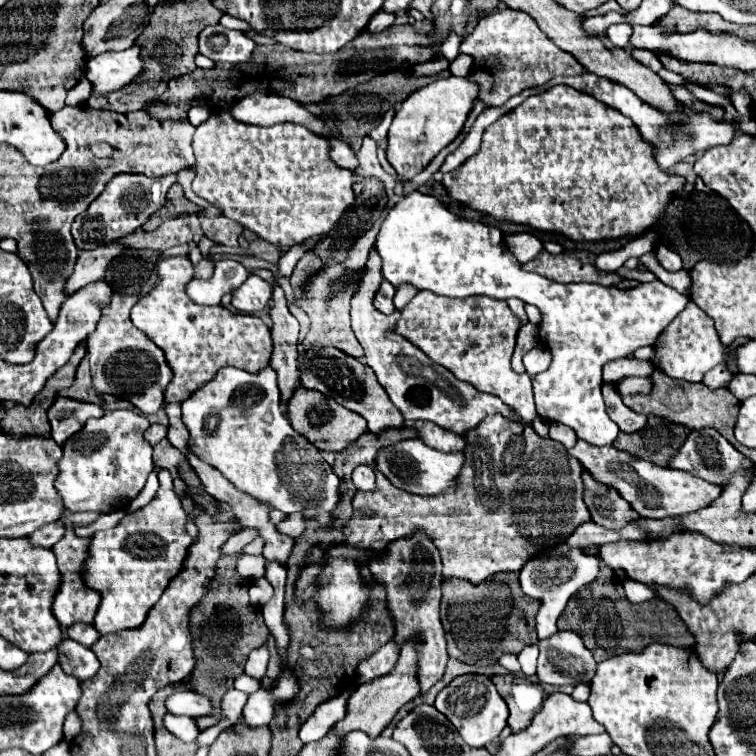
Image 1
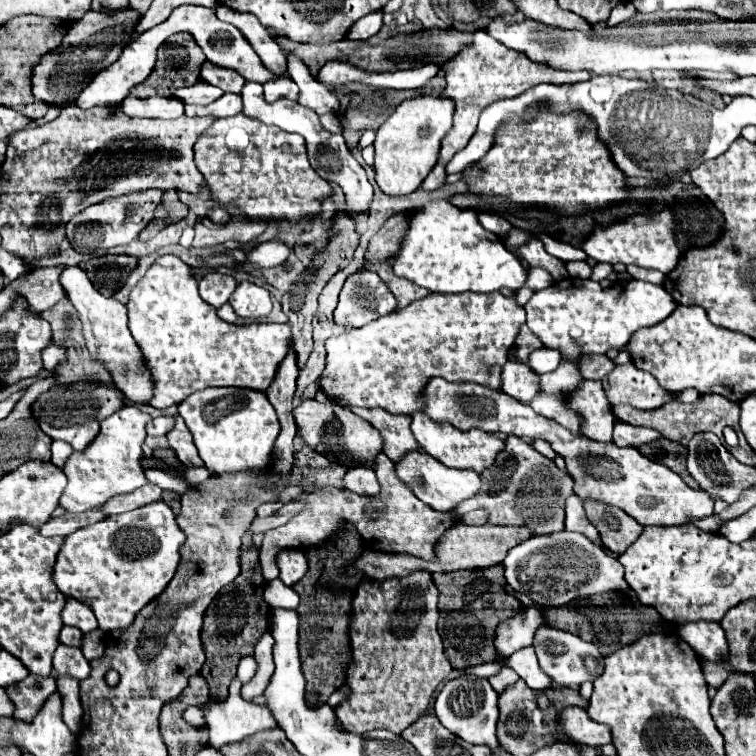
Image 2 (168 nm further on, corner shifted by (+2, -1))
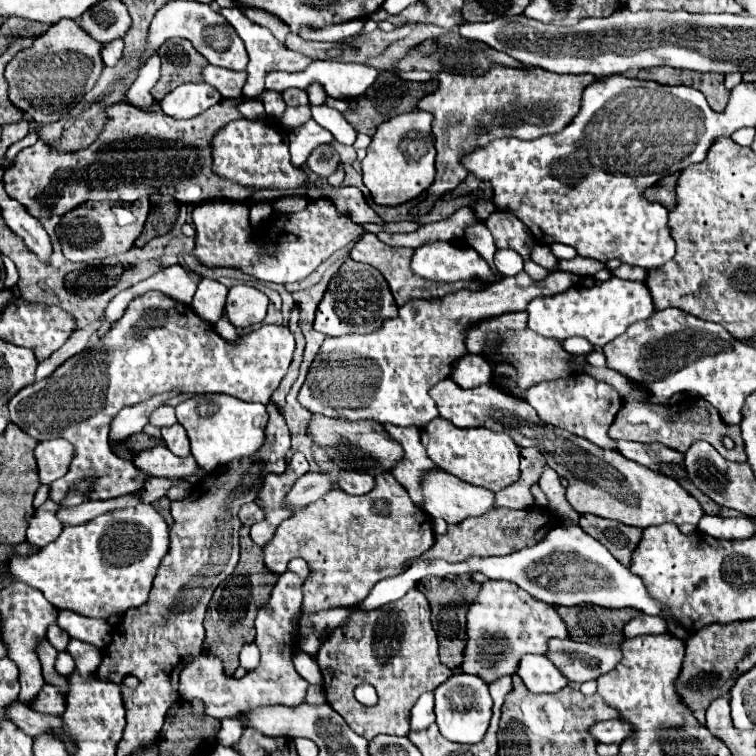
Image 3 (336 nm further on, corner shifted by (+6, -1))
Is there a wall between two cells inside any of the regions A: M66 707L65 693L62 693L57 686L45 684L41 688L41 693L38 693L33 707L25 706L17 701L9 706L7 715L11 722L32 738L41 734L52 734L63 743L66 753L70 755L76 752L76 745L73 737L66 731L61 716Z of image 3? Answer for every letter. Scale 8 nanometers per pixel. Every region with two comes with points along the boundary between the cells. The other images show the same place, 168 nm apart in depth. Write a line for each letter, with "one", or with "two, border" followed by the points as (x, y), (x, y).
A: two, border (32, 708), (42, 713), (60, 715)

